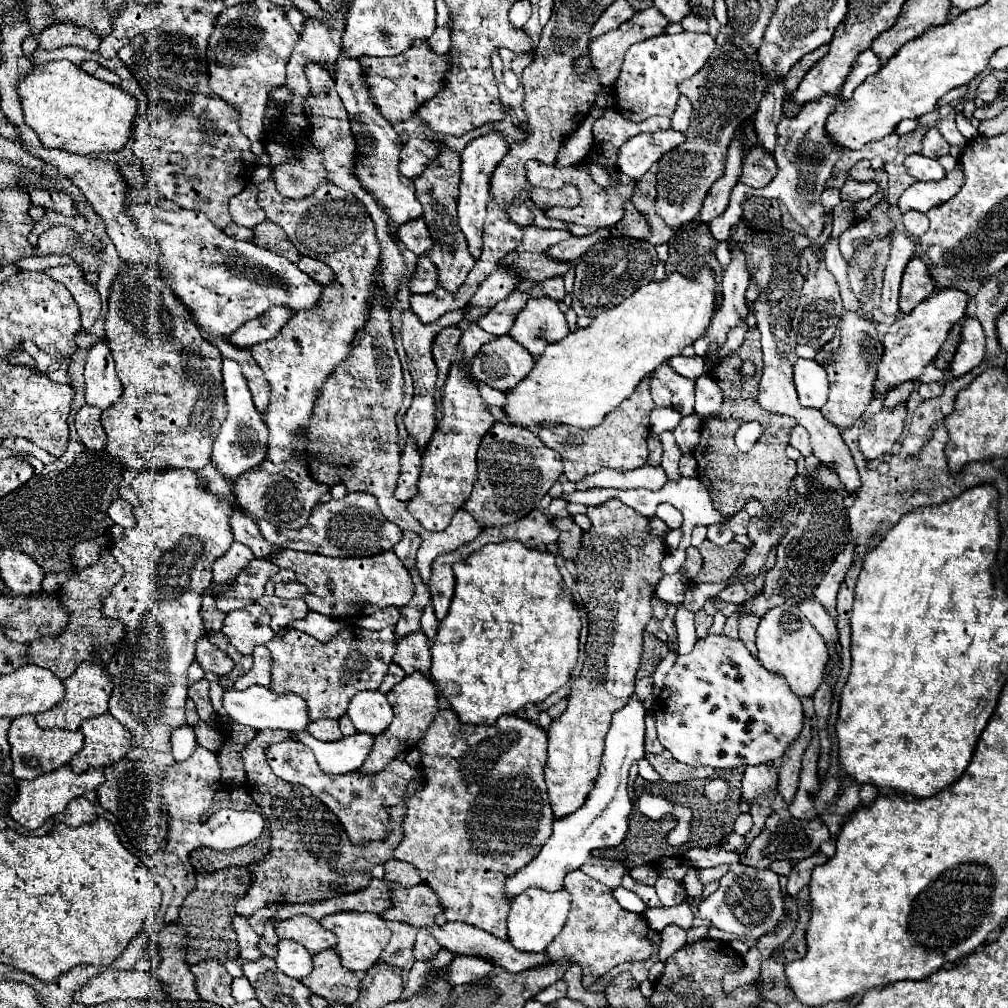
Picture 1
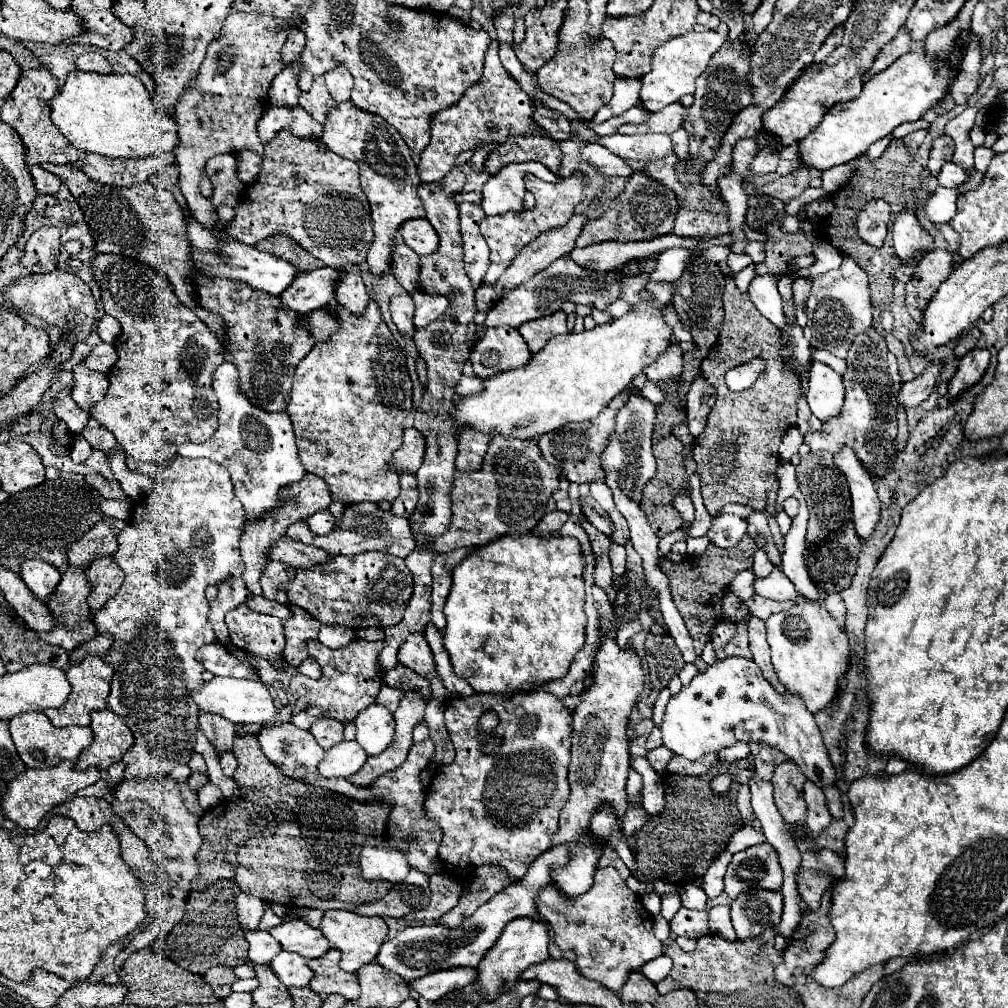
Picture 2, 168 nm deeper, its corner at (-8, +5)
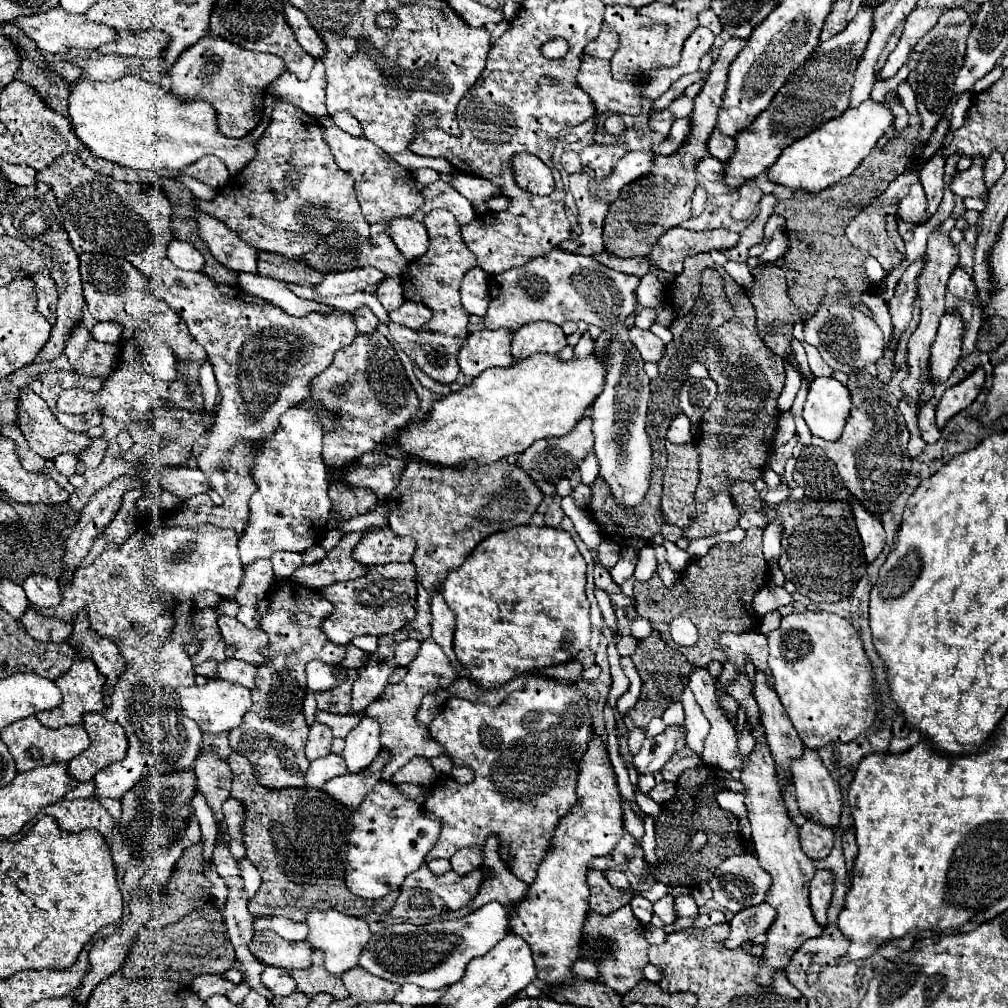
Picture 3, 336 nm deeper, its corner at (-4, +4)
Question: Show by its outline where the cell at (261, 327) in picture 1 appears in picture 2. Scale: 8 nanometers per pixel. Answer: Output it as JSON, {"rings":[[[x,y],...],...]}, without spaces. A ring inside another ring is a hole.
{"rings":[[[324,266],[314,272],[298,274],[296,280],[280,294],[282,304],[304,316],[308,316],[308,312],[324,308],[326,304],[332,304],[332,288],[336,288],[336,276],[340,276],[340,272],[346,272],[346,268]]]}

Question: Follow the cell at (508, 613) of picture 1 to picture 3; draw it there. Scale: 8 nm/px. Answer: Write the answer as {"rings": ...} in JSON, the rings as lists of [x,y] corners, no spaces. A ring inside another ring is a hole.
{"rings":[[[526,525],[486,537],[458,569],[448,573],[442,595],[448,609],[456,615],[456,659],[480,689],[498,689],[532,669],[562,665],[588,647],[592,623],[586,599],[586,561],[564,529]]]}

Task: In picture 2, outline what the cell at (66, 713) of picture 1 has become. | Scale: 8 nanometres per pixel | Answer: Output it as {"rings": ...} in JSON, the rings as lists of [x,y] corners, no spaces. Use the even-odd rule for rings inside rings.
{"rings":[[[86,656],[82,662],[78,664],[70,664],[66,670],[66,678],[72,686],[72,692],[66,700],[64,706],[60,706],[58,710],[46,710],[44,714],[50,718],[50,722],[54,726],[88,726],[90,724],[90,714],[94,710],[104,710],[106,708],[106,698],[110,694],[110,680],[112,680],[114,668],[110,664],[106,664],[100,656]]]}

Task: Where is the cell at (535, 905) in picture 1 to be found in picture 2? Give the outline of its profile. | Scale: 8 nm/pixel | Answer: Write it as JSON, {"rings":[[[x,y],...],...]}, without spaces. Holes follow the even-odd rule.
{"rings":[[[516,918],[506,924],[500,940],[484,954],[476,968],[476,984],[478,984],[478,994],[486,1000],[492,1002],[500,998],[504,992],[508,992],[512,986],[516,986],[518,980],[522,980],[522,972],[530,968],[532,964],[548,960],[548,932],[542,924],[528,920],[528,918]]]}

